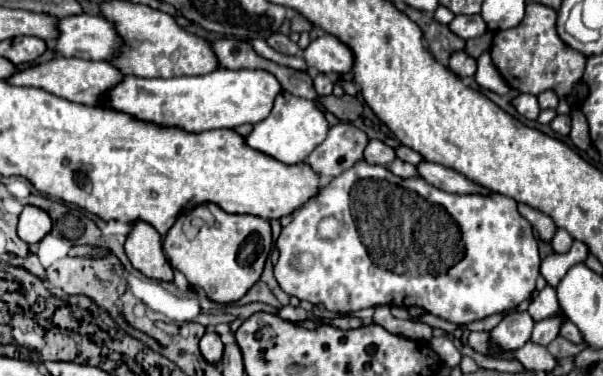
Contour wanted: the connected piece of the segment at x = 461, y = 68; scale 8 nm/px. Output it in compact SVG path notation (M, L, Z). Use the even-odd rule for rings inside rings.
M453 52L449 58L449 68L461 78L471 78L477 72L477 62L467 52Z

